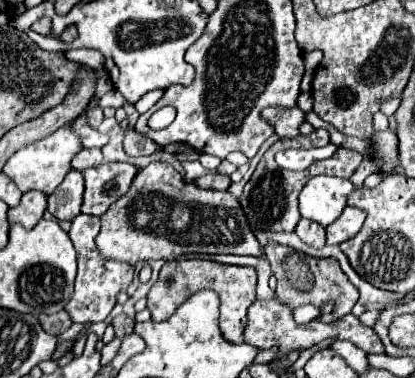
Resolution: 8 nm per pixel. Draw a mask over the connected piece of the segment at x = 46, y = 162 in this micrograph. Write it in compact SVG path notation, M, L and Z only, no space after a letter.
M62 125L60 129L56 129L56 133L36 141L34 145L28 145L20 151L16 151L4 165L4 173L22 189L22 191L42 191L46 195L50 195L66 177L66 173L72 169L70 161L72 157L82 149L80 145L80 137L76 137L76 133L72 133L72 129L68 129L68 125Z

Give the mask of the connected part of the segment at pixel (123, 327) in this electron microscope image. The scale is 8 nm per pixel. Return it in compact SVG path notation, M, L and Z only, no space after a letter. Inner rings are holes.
M116 315L110 323L112 323L118 339L124 339L124 337L126 337L128 333L132 333L132 329L134 329L134 319L130 319L130 317L126 317L126 315Z

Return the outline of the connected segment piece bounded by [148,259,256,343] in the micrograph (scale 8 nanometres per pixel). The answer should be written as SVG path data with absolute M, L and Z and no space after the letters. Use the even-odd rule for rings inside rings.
M170 261L159 272L158 281L148 293L148 311L154 321L168 319L180 303L200 289L214 289L220 295L220 331L232 343L242 343L242 331L246 325L246 311L256 299L256 271L252 267L234 267L212 261Z

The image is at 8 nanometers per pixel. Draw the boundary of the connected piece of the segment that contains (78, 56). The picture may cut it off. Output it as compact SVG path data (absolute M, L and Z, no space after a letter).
M78 49L78 51L66 51L64 57L68 61L74 61L82 67L88 67L88 69L94 69L94 71L102 71L104 69L104 57L102 53L98 51L92 51L92 49Z

